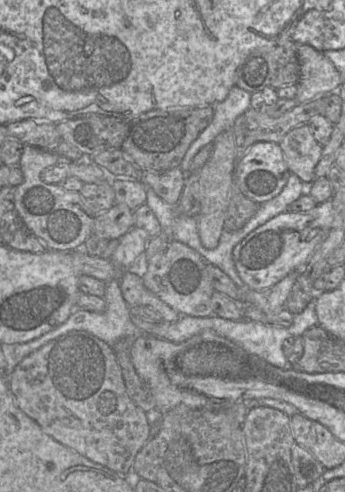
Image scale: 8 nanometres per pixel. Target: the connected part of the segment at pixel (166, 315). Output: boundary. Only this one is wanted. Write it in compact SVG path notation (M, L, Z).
M123 270L117 280L122 296L128 306L148 306L157 311L162 321L175 322L181 315L151 292L143 283L142 277L133 272Z

